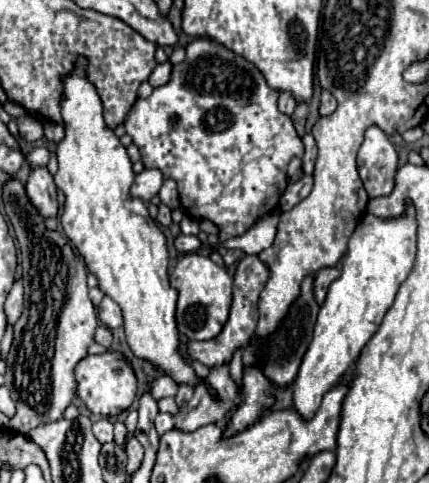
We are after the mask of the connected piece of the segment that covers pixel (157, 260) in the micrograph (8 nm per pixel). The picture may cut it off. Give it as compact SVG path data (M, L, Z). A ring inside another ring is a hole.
M78 55L74 69L62 77L62 85L64 85L64 93L62 93L60 109L62 109L62 123L64 123L64 139L58 143L56 149L58 173L54 175L56 187L60 187L66 195L64 215L60 217L60 223L68 239L84 257L84 263L90 269L90 273L98 277L98 287L120 305L124 313L126 341L132 353L164 369L168 375L174 377L176 383L196 385L200 379L194 375L190 365L178 353L178 329L174 321L178 293L170 289L168 283L166 237L156 225L156 221L148 217L148 209L144 201L130 195L130 185L136 173L132 169L132 161L126 153L126 147L116 137L114 129L110 129L104 121L102 99L96 91L96 85L88 79L88 59L84 59L84 55Z

